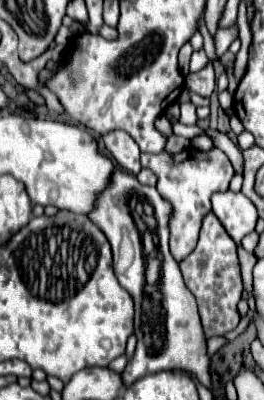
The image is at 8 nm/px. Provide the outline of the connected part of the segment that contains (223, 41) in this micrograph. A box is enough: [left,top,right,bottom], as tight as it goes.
[214,25,238,59]

